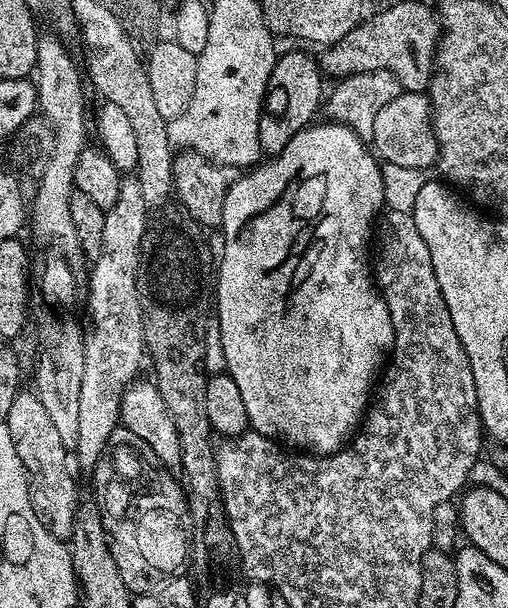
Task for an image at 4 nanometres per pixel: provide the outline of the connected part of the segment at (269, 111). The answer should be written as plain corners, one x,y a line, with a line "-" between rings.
292,50
286,53
283,51
277,57
269,78
258,130
260,150
265,157
271,158
280,154
294,134
313,123
324,98
322,82
324,78
314,56
310,57
304,52

